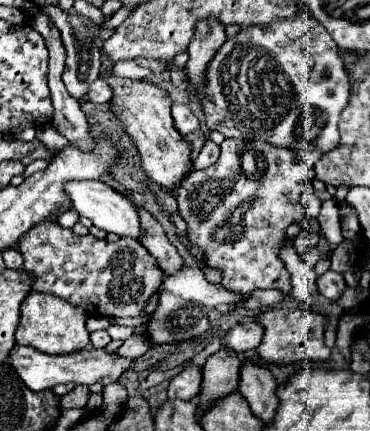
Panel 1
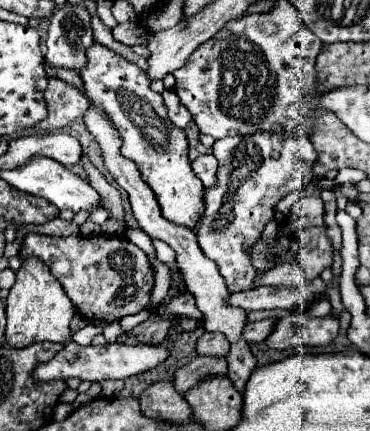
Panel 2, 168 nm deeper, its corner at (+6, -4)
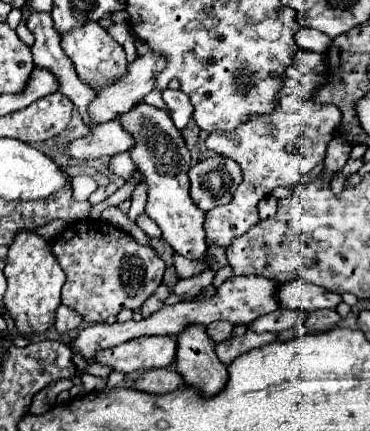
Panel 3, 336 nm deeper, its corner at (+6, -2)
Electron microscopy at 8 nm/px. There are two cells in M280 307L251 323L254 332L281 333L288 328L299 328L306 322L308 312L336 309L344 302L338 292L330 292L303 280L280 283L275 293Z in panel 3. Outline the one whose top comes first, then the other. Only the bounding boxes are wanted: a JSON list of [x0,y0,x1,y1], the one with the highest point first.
[[275,280,344,312],[251,308,308,333]]

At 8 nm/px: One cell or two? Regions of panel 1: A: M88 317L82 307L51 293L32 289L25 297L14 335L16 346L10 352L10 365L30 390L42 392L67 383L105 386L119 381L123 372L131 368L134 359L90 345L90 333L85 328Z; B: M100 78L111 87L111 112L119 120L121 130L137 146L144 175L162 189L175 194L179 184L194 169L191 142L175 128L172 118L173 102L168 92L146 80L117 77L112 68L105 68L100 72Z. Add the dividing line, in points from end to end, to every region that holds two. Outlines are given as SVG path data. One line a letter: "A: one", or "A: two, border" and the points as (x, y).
A: two, border (16, 345), (30, 345), (41, 351), (53, 354), (68, 353), (72, 350), (90, 346)
B: one

